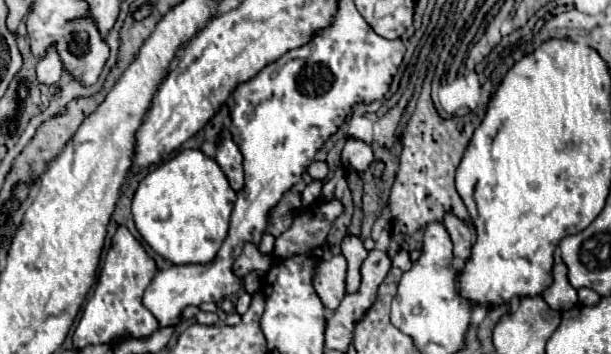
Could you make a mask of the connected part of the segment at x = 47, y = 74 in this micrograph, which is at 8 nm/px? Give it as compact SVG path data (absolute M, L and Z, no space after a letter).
M49 47L49 51L37 63L37 79L45 85L55 85L63 75L63 63L57 55L57 47Z

